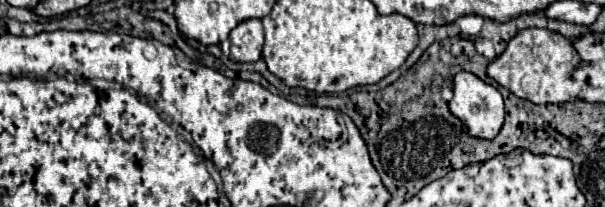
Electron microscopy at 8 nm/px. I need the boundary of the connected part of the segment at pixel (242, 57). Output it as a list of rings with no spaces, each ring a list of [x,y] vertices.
[[[261,20],[241,22],[225,42],[221,42],[223,54],[233,62],[257,62],[263,48],[263,24]]]

